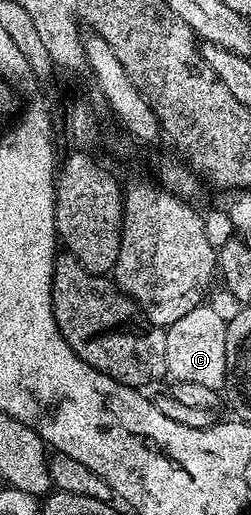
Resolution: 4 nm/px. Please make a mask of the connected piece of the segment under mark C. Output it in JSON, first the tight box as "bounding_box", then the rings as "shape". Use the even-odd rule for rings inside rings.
{"bounding_box":[166,303,227,391],"shape":[[[209,303],[197,305],[188,315],[176,319],[166,329],[166,342],[168,343],[168,363],[166,372],[174,381],[184,383],[200,383],[204,387],[212,387],[215,391],[225,390],[226,387],[226,323],[227,318],[221,317]]]}

